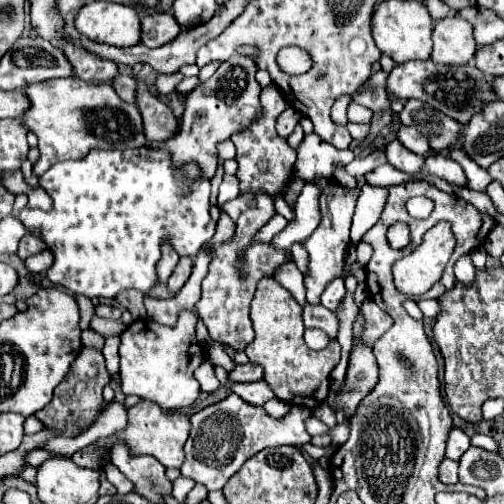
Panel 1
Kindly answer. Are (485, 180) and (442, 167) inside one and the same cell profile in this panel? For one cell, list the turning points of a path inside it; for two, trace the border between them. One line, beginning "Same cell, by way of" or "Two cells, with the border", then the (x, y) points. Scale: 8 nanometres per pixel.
Two cells, with the border (426, 159), (436, 155), (443, 155), (456, 160), (467, 177), (466, 186)

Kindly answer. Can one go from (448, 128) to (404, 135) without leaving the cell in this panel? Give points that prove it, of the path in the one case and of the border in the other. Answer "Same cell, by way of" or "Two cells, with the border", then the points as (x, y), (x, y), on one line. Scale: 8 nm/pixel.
Two cells, with the border (402, 125), (416, 128), (421, 134), (423, 134), (423, 136), (426, 136), (430, 144), (430, 150)

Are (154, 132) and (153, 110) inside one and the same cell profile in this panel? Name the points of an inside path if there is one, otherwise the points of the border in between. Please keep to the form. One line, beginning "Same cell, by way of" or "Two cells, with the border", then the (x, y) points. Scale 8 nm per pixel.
Same cell, by way of (152, 121)

